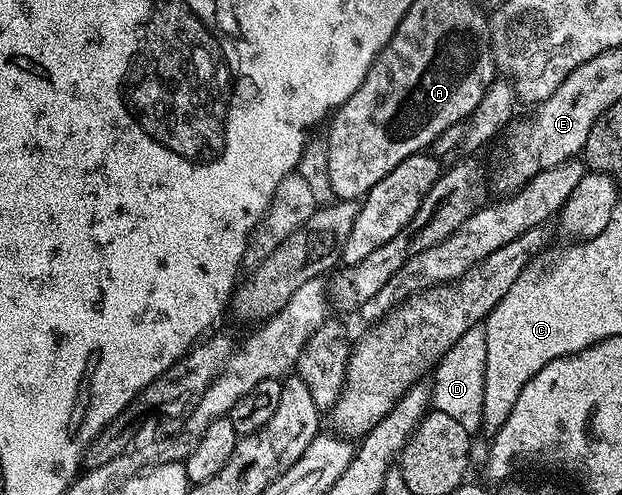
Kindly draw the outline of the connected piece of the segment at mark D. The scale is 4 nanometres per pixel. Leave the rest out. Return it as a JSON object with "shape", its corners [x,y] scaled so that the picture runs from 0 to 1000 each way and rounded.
{"shape":[[[770,653],[744,673],[738,691],[709,725],[693,762],[695,824],[701,832],[725,838],[757,879],[770,875],[773,867],[781,729],[781,665],[777,653]]]}

